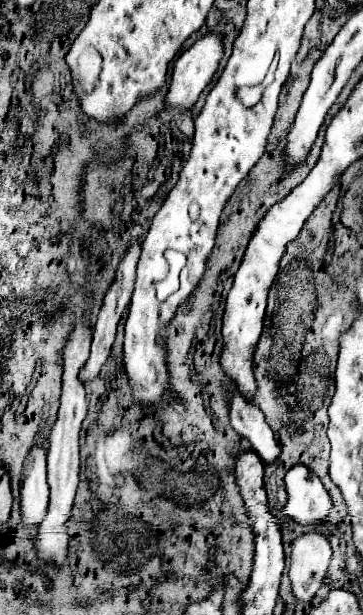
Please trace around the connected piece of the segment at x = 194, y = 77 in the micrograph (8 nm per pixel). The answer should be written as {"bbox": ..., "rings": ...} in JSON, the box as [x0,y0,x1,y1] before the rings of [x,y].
{"bbox":[165,33,223,111],"rings":[[[215,33],[205,35],[195,45],[191,45],[187,51],[183,51],[183,55],[175,61],[175,67],[173,67],[169,91],[165,95],[165,107],[171,111],[191,109],[197,103],[201,91],[207,87],[207,83],[213,79],[215,71],[219,69],[221,57],[223,57],[223,45],[221,45],[221,37]]]}

